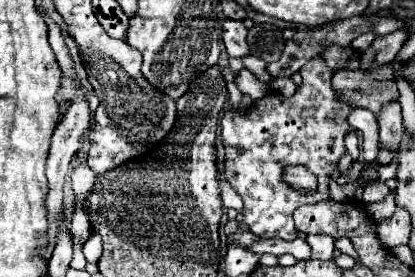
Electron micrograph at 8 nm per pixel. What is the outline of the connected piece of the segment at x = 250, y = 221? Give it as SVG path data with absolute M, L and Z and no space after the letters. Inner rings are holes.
M313 57L301 67L301 85L295 95L285 97L279 91L269 91L253 101L245 113L225 111L221 119L221 137L225 145L225 173L231 187L243 197L243 221L261 237L295 239L293 211L305 203L329 199L329 179L337 171L339 157L347 153L345 135L353 131L347 123L355 105L347 105L331 85L335 71L323 65L323 57ZM291 165L307 167L317 177L315 191L299 191L285 181L285 169Z

